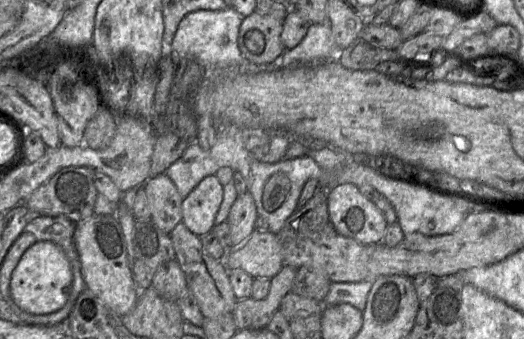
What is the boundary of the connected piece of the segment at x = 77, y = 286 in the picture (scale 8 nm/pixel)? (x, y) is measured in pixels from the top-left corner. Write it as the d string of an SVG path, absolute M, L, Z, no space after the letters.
M37 216L24 228L32 233L37 241L51 241L61 248L67 258L73 275L72 296L75 300L83 291L83 275L79 256L74 244L76 223L65 217Z

